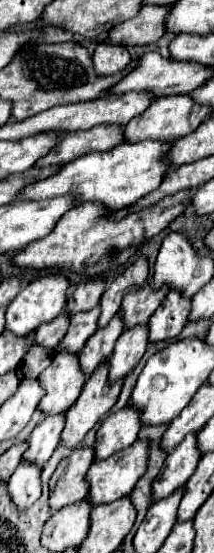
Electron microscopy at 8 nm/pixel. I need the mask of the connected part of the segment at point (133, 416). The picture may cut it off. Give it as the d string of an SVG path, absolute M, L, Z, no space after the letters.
M121 409L117 413L111 413L99 427L95 437L95 461L103 461L123 449L127 449L139 433L139 417L135 409Z

